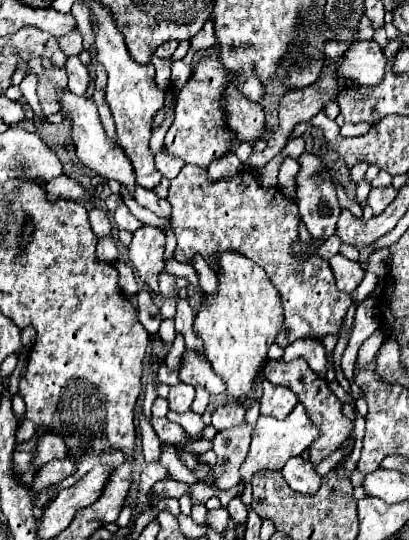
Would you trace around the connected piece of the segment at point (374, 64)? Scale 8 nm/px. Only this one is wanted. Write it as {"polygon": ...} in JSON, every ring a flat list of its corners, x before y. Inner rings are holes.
{"polygon":[[374,40,352,44,336,62,336,76,362,86,372,86,384,76,384,52]]}

